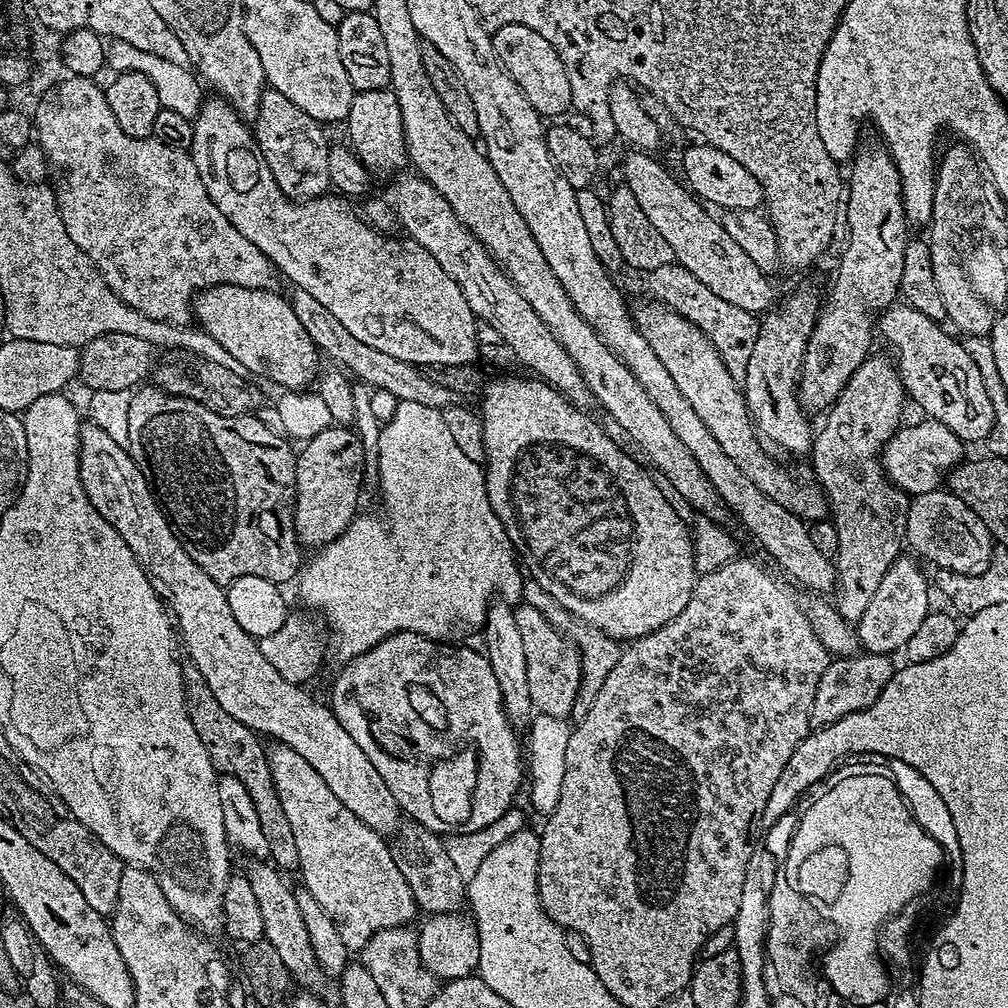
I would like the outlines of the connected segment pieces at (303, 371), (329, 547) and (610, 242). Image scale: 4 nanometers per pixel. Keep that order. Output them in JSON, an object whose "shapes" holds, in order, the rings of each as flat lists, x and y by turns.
{"shapes":[[[215,284,212,288,206,288,199,293,194,300,194,316,199,327,205,332,209,332,214,338,214,342,219,342,229,354,234,354,246,370,250,370,253,377,264,376,271,380,273,385,284,390,304,390,308,384,317,379,318,369,322,364,322,356,313,342,303,329,302,323,298,322,298,317,294,314,289,301,276,290,267,288,247,288,237,284]],[[399,401,397,409,394,411,394,416,391,421,385,423,381,430,381,437,378,441,379,443,379,451,381,454,380,460,380,484,379,491,384,491,384,504,388,507,388,524,384,520,367,520,364,517,364,514,357,515,356,519,353,520,352,525,348,527,348,529,343,532,343,534,338,537,334,542,330,542,329,544,325,544,323,548,319,549,315,553,316,556,312,561,305,563,303,565,302,571,298,576,298,585,300,584,300,596,304,599,304,604,308,608,313,608,314,611,320,612,328,612,328,624,332,627,332,632,336,635,336,648,338,651,344,655,344,658,351,658,353,656,361,656,363,652,366,650,370,650,374,647,378,642,382,642,388,636,394,635,396,632,413,632,414,634,418,634,419,636,427,636,429,638,435,638,440,642,448,642,453,638,451,636,456,636,459,632,464,632,467,628,476,628,479,629,485,618,488,617,488,610,490,605,493,603,494,597,492,595,495,592,500,592,499,599,504,602,516,602,521,599,521,592,523,590,524,581,526,579,525,573,522,571,521,565,518,563,518,557,516,555,516,549,513,548,512,543,510,542,510,538,506,534,506,530,504,529,504,524,498,518,498,514,494,514,494,506,490,506,490,498,488,497,488,491,486,490,486,482,484,481,484,470,483,467,479,464,475,464,474,462,470,462,470,458,466,458,466,454,462,454,462,449,454,443,453,436,450,435,450,429,446,426,446,418,444,417,443,411,438,408,431,408,430,406,422,406,419,402,410,402,410,401]],[[625,184,618,186,608,202,608,219,586,216,583,220,595,256,605,267,610,268,613,267,613,262,619,260,621,254,630,267,649,272,646,282,654,294,653,299,694,322,710,338,719,356,726,363,731,377,736,383,742,384,746,378,747,363,750,362,751,352,754,351,755,339,758,338,757,315,725,302,680,264,656,264,656,256,664,256,664,252,660,252,660,240,664,237,650,223,650,218,647,218,642,206,638,204,634,192]]]}

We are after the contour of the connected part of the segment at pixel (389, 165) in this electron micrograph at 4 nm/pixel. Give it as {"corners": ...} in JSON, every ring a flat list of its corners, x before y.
{"corners":[[391,87,355,93,350,102,346,127,348,127,347,143,358,159,367,166,369,173,381,172,382,175,391,177,393,174,403,173,409,167,402,110,398,108,398,98]]}

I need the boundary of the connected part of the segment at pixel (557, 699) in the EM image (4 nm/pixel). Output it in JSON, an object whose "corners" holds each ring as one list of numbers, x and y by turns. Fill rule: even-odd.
{"corners":[[521,603,519,607,514,611,514,622,518,622,518,635,526,650,526,678,530,682,533,709,545,716,571,717,579,694,580,649,560,630,550,626,550,622,533,606]]}

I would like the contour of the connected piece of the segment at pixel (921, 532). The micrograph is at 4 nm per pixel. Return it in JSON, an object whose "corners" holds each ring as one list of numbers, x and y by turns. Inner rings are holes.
{"corners":[[951,490,911,497,906,518,906,544,921,561,929,560,937,569,945,568,963,576,982,574,982,570,990,566,994,551,994,541,982,518]]}

